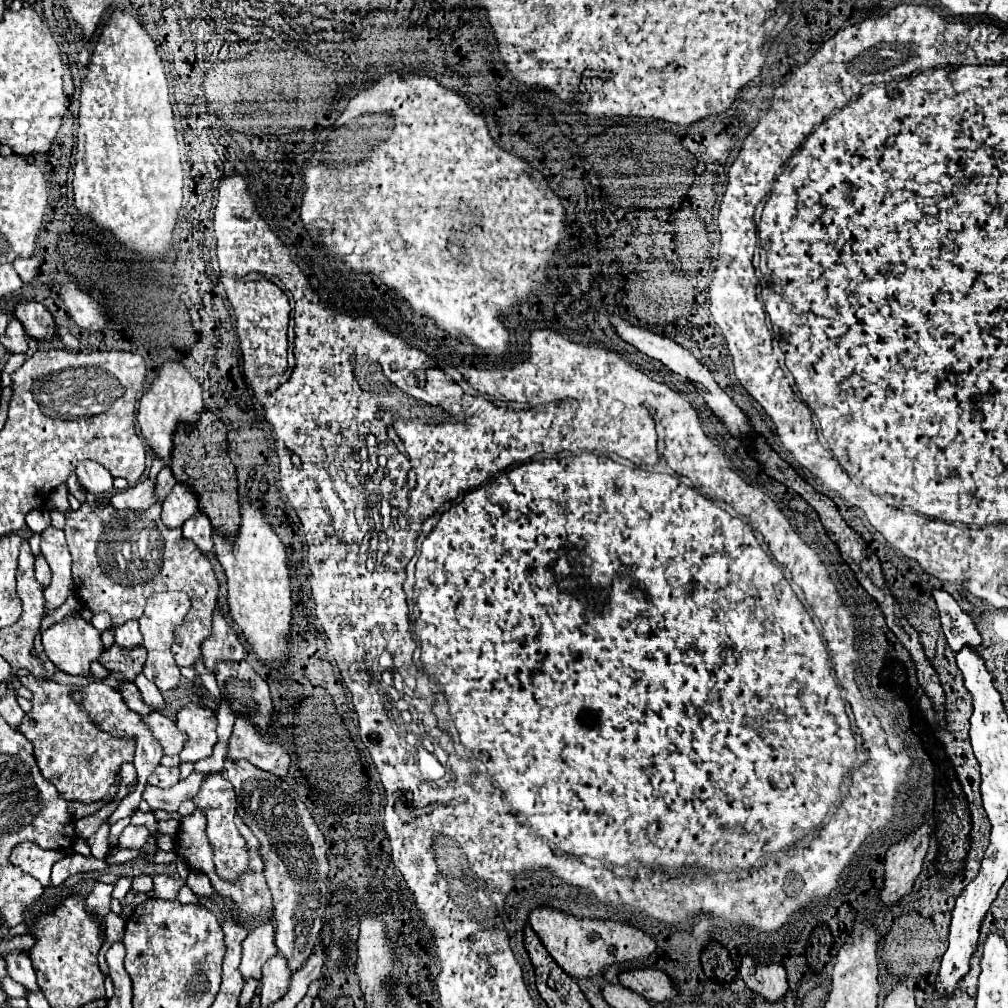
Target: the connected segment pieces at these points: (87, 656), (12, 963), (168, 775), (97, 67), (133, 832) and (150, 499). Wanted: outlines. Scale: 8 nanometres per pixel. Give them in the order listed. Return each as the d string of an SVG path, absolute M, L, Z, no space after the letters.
M68 614L60 622L52 624L48 630L44 630L42 644L44 644L46 656L56 664L56 668L60 668L62 672L72 674L72 676L90 674L90 662L98 660L104 650L102 640L100 640L100 630L96 630L92 626L92 622L82 620L80 614Z
M12 950L10 954L6 954L6 970L8 970L8 976L20 982L24 988L38 992L36 974L34 974L28 954L22 954L20 950Z
M156 766L156 772L148 778L148 784L158 786L158 788L170 788L180 780L180 770L178 768L166 768L166 766Z
M112 12L102 28L88 64L88 74L82 80L78 122L80 128L72 182L78 212L92 216L98 226L108 228L124 248L138 250L140 254L162 256L172 244L172 230L182 204L184 174L178 156L174 114L168 100L168 84L162 60L154 40L128 12Z
M128 826L122 832L118 844L120 844L120 848L136 848L136 850L140 850L146 844L148 838L150 838L150 830L146 826Z
M150 478L140 480L136 486L130 486L124 492L116 492L110 498L110 504L118 510L126 510L126 508L144 510L144 508L150 508L158 500L158 498L154 498L154 486L156 486L156 482L150 480Z

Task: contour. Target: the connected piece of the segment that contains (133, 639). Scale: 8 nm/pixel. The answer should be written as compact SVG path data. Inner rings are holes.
M130 620L122 626L116 628L116 642L122 646L122 648L130 648L130 646L138 646L142 644L142 634L138 630L138 622L136 620Z

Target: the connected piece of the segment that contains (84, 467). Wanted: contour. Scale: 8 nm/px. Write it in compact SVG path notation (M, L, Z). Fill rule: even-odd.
M94 460L78 462L76 474L78 474L78 480L86 486L86 490L90 490L96 496L98 494L108 494L108 492L114 490L112 474L104 466L94 462Z

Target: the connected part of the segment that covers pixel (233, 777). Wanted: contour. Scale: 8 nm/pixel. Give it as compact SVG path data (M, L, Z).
M226 760L220 774L232 782L236 798L238 798L238 816L244 820L244 824L252 830L252 834L260 842L260 854L264 858L264 876L268 882L268 888L274 898L274 924L276 924L276 946L288 960L288 966L292 972L300 970L308 958L314 954L314 946L320 940L322 930L322 914L328 902L324 902L324 896L328 896L328 860L326 860L326 842L322 832L318 830L312 814L304 806L304 802L294 794L294 790L278 776L270 772L262 772L256 766L246 766L246 762L238 760Z

